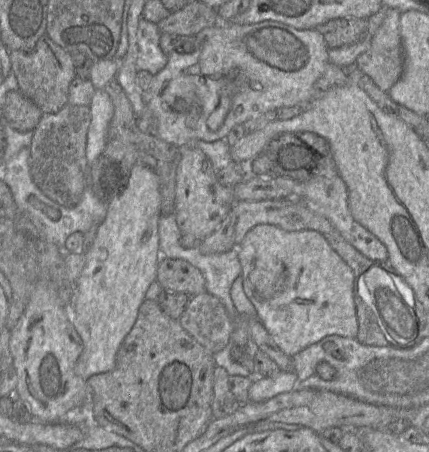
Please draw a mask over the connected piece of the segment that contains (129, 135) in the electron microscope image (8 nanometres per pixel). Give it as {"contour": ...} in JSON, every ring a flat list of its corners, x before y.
{"contour":[[116,78,108,82,104,90,111,99,114,114,109,124,105,149,88,168,88,180,93,192,99,199,108,203,126,187,132,167,136,164,143,164,151,168,158,176,161,215,174,213,176,171,181,158,180,148,156,137,147,130,141,130,132,105]]}

